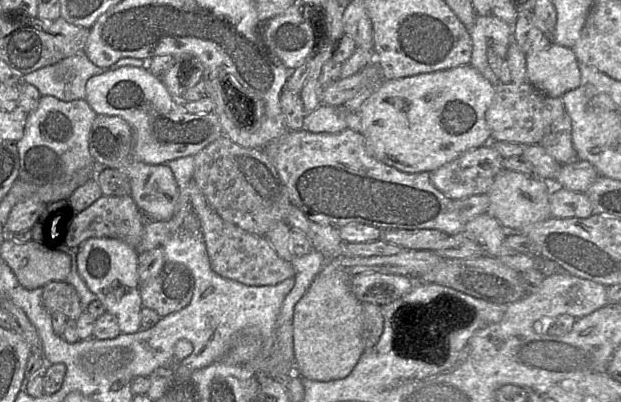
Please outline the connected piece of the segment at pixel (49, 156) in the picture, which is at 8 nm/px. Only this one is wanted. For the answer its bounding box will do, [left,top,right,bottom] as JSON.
[16,96,98,185]

